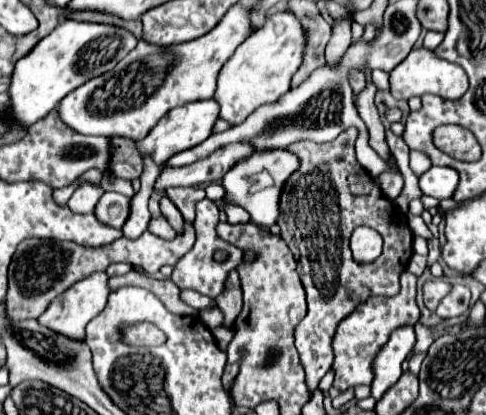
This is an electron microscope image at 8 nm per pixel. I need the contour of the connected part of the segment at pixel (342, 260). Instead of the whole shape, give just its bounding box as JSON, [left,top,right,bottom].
[276,126,414,398]

